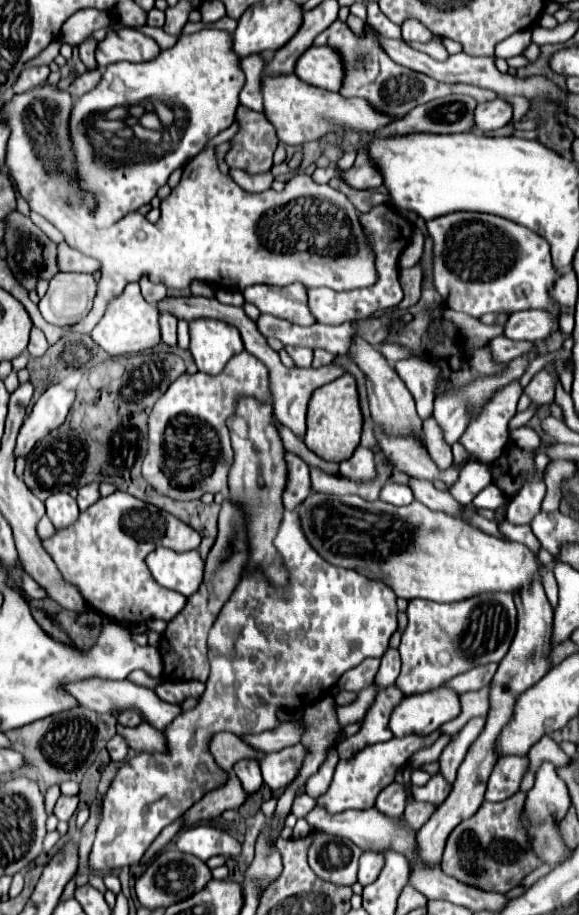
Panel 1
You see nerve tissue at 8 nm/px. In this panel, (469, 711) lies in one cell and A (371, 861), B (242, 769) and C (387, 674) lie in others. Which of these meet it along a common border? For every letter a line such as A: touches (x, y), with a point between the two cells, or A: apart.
A: apart
B: apart
C: apart

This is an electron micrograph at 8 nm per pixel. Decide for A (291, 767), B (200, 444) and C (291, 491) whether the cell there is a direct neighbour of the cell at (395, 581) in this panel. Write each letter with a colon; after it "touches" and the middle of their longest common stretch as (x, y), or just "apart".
A: apart
B: apart
C: touches (302, 500)

